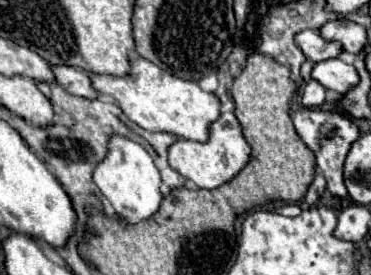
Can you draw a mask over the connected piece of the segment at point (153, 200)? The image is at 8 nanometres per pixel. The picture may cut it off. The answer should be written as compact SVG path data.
M114 136L108 146L106 158L94 170L94 184L110 200L116 214L128 224L138 224L154 216L162 202L160 192L160 172L152 162L152 156L136 142L128 138Z

